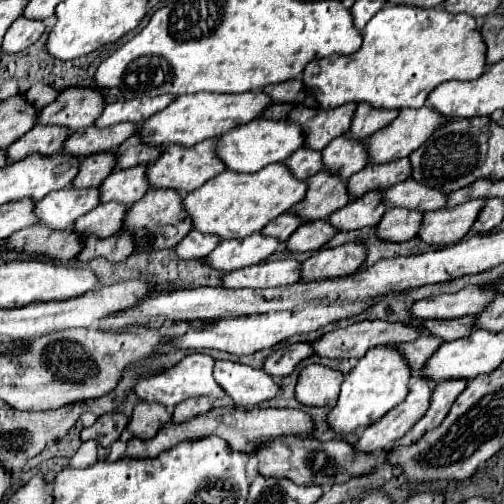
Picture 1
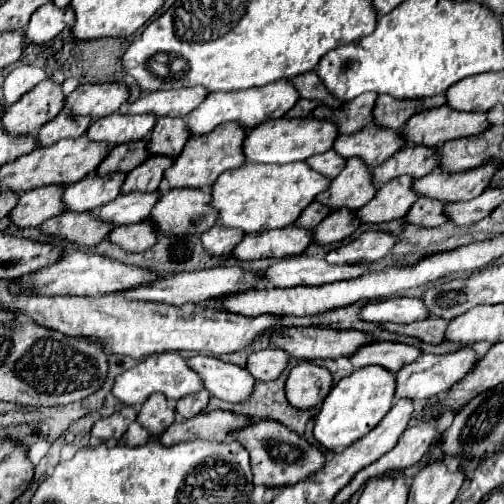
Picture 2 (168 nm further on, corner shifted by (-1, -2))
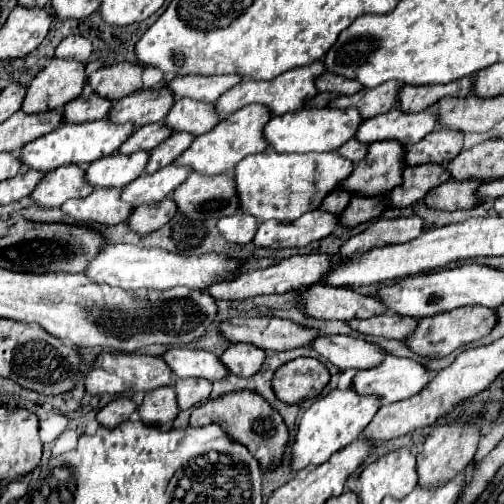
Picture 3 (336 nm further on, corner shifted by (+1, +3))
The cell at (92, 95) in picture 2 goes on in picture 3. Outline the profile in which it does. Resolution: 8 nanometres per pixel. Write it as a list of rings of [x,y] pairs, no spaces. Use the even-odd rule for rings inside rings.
[[[117,63],[117,65],[101,67],[95,73],[91,73],[89,85],[97,95],[109,101],[117,101],[141,89],[141,73],[143,73],[143,65]]]

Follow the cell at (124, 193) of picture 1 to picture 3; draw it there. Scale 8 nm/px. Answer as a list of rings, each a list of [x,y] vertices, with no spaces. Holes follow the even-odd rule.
[[[173,133],[169,139],[165,139],[159,147],[155,147],[153,151],[151,151],[151,159],[149,159],[149,163],[147,163],[147,169],[145,169],[145,173],[155,173],[155,171],[159,171],[161,167],[165,167],[165,165],[169,165],[169,163],[173,163],[191,143],[193,143],[193,135],[189,135],[189,133]]]

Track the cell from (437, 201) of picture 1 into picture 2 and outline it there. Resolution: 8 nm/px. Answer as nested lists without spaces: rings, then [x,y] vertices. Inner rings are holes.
[[[487,162],[481,168],[475,168],[471,172],[457,172],[457,174],[449,174],[449,172],[431,172],[423,178],[417,178],[413,182],[413,190],[419,196],[425,198],[435,198],[435,200],[443,200],[443,202],[461,202],[461,200],[471,200],[475,196],[479,196],[481,192],[485,192],[487,188],[487,180],[491,180],[491,176],[497,170],[497,162]]]

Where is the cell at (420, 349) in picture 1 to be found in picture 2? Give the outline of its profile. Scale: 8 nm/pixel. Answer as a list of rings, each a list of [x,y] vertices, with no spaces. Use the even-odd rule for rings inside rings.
[[[375,342],[361,346],[353,356],[351,362],[355,368],[363,368],[369,364],[383,366],[391,372],[399,372],[403,364],[415,362],[423,352],[417,346],[401,344],[401,342]]]

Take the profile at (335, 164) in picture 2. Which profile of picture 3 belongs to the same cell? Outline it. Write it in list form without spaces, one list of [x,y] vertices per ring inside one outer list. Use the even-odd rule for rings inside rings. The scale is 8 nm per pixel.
[[[351,139],[351,141],[347,141],[343,147],[339,147],[337,153],[343,155],[343,157],[347,157],[347,159],[351,159],[353,163],[359,163],[359,161],[365,159],[365,155],[369,153],[369,145],[361,143],[359,139]]]

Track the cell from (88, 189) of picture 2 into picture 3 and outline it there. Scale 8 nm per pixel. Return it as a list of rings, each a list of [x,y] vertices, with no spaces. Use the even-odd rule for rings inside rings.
[[[135,151],[131,155],[115,153],[97,159],[87,167],[87,181],[93,187],[125,187],[145,171],[149,151]]]

